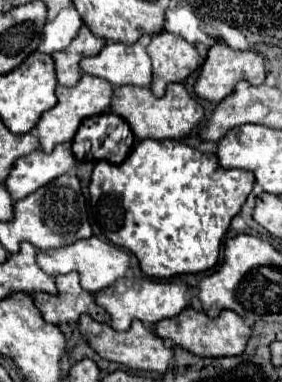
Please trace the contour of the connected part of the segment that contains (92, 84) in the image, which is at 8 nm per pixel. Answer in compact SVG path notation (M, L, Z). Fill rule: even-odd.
M83 75L81 81L73 87L65 87L65 85L57 85L57 107L49 109L45 115L41 115L41 123L37 123L37 127L33 129L33 133L39 137L41 141L41 149L45 153L53 151L55 145L59 143L67 143L73 141L79 125L93 117L93 115L101 115L109 109L111 99L113 99L113 87L109 81L101 79L101 77L93 77L93 75Z

